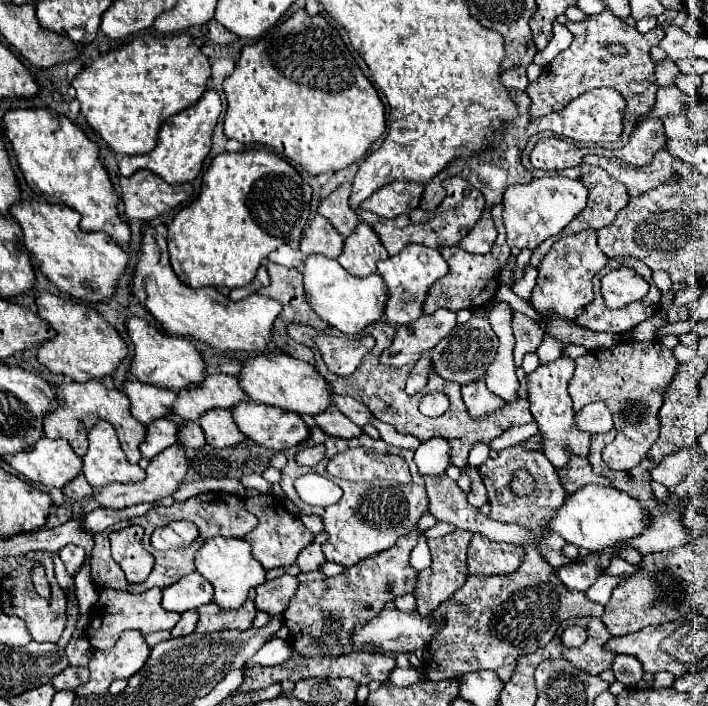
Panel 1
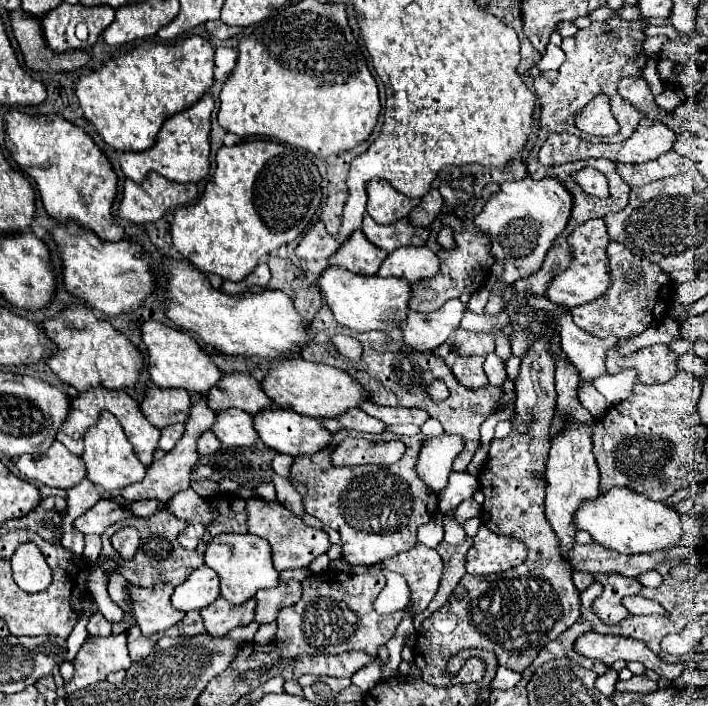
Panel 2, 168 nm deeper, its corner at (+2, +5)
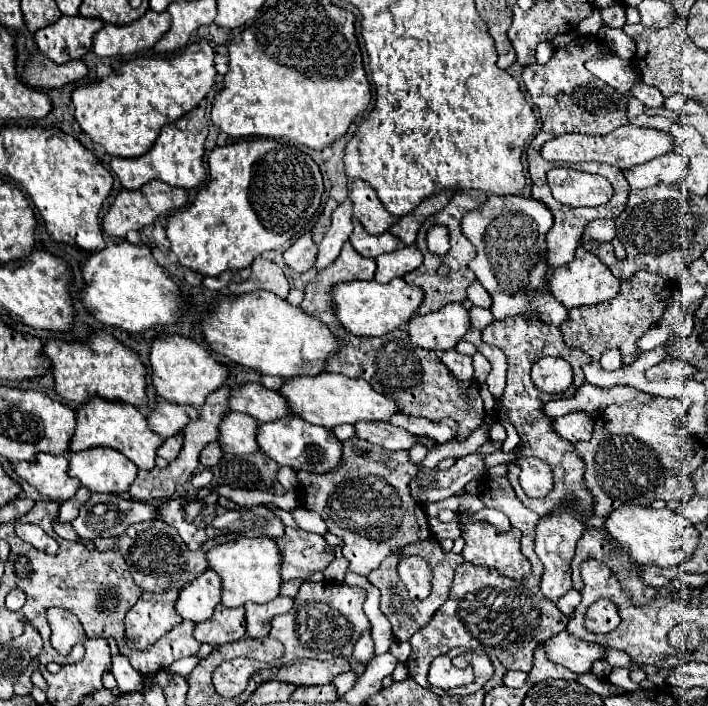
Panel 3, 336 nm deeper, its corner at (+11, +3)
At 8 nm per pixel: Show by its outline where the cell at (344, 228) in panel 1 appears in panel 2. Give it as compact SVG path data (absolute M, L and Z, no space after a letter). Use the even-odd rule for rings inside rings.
M347 192L331 194L331 196L327 198L327 204L325 204L323 212L321 212L321 220L325 222L325 228L327 228L327 232L329 232L331 236L337 236L337 232L339 232L345 200L347 200Z

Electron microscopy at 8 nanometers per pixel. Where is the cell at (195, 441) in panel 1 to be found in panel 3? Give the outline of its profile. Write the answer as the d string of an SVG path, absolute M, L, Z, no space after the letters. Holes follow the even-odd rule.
M210 442L210 444L202 450L202 454L200 454L200 464L202 464L204 468L216 466L220 460L222 460L222 448L220 448L218 442Z

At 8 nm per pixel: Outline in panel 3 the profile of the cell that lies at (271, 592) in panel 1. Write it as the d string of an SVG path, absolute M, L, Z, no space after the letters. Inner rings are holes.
M278 596L274 602L270 604L252 604L248 602L246 608L246 624L248 624L248 636L250 638L264 638L270 634L270 622L274 616L278 614L286 614L292 608L292 598L288 596Z

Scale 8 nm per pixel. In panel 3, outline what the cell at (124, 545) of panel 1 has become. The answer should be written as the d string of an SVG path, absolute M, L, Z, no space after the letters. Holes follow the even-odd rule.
M166 590L162 594L152 594L152 592L142 592L140 600L132 606L132 610L126 616L126 644L134 650L146 650L150 648L160 636L164 636L170 628L182 622L182 618L176 614L176 598L178 590Z

